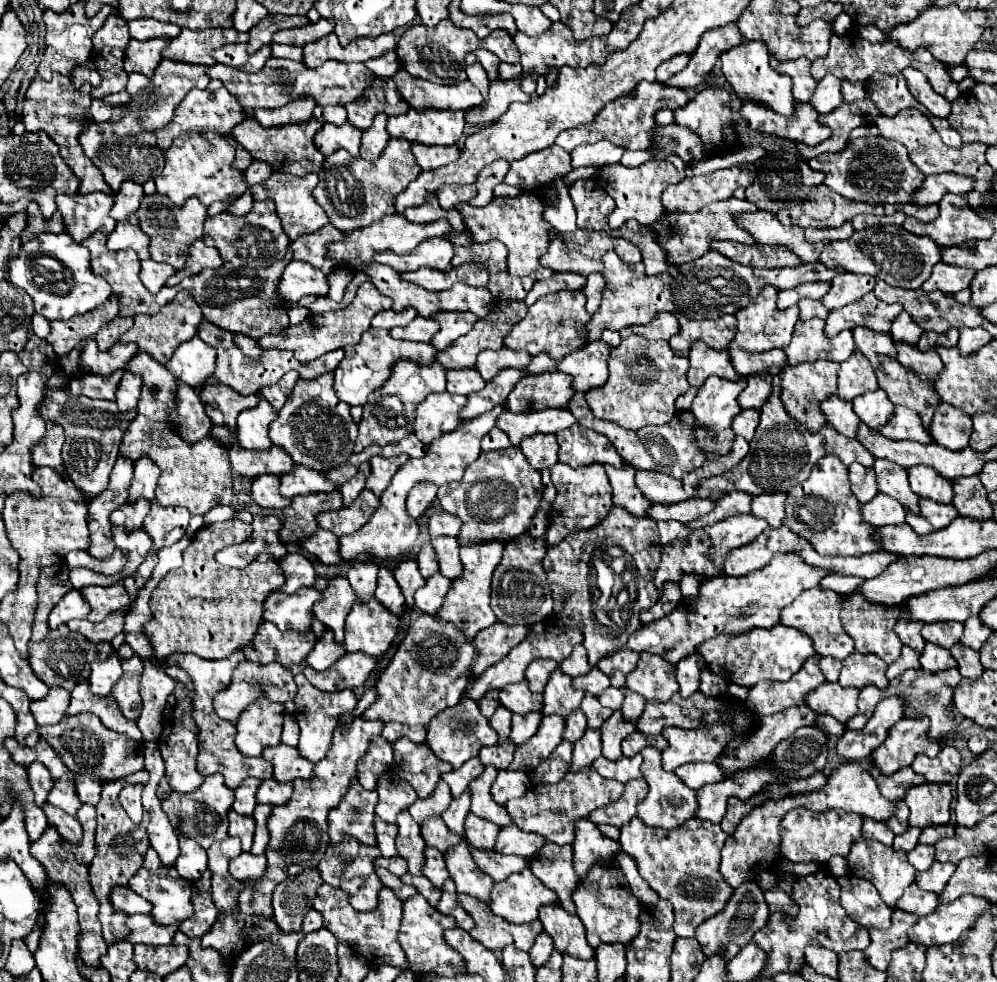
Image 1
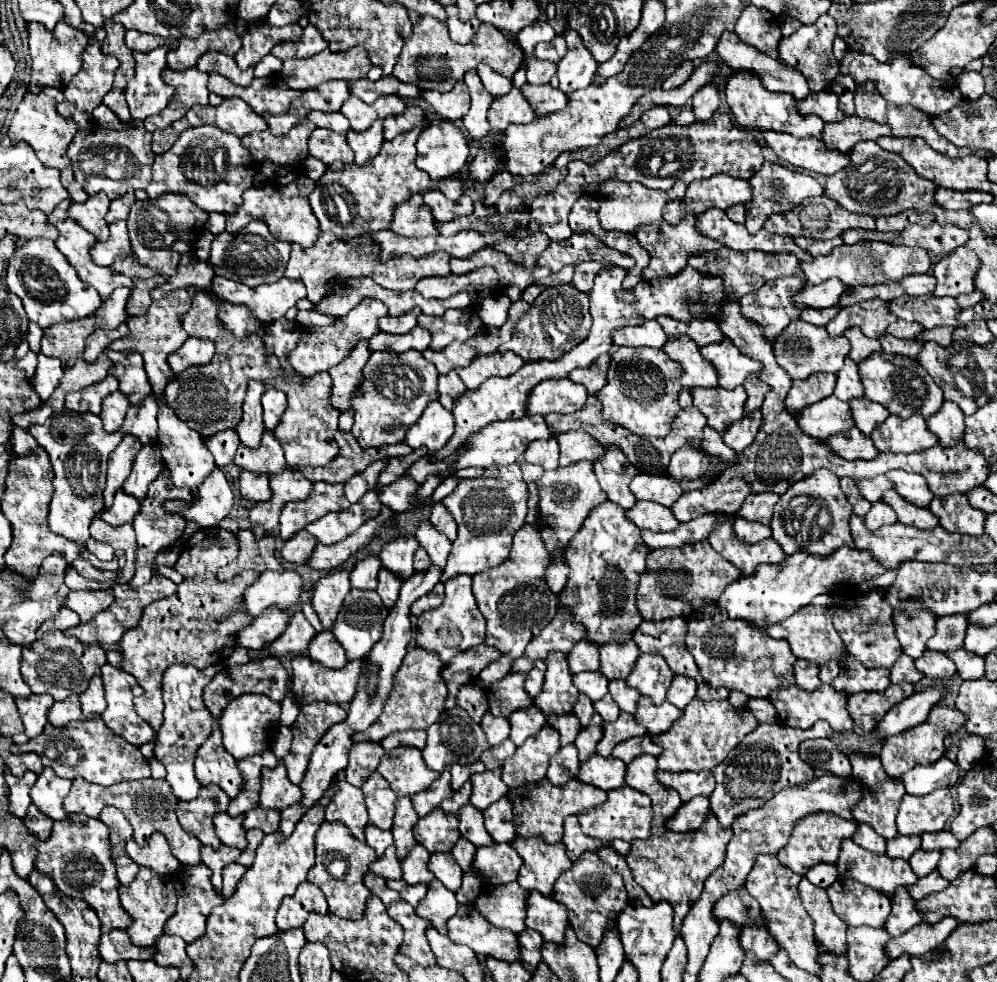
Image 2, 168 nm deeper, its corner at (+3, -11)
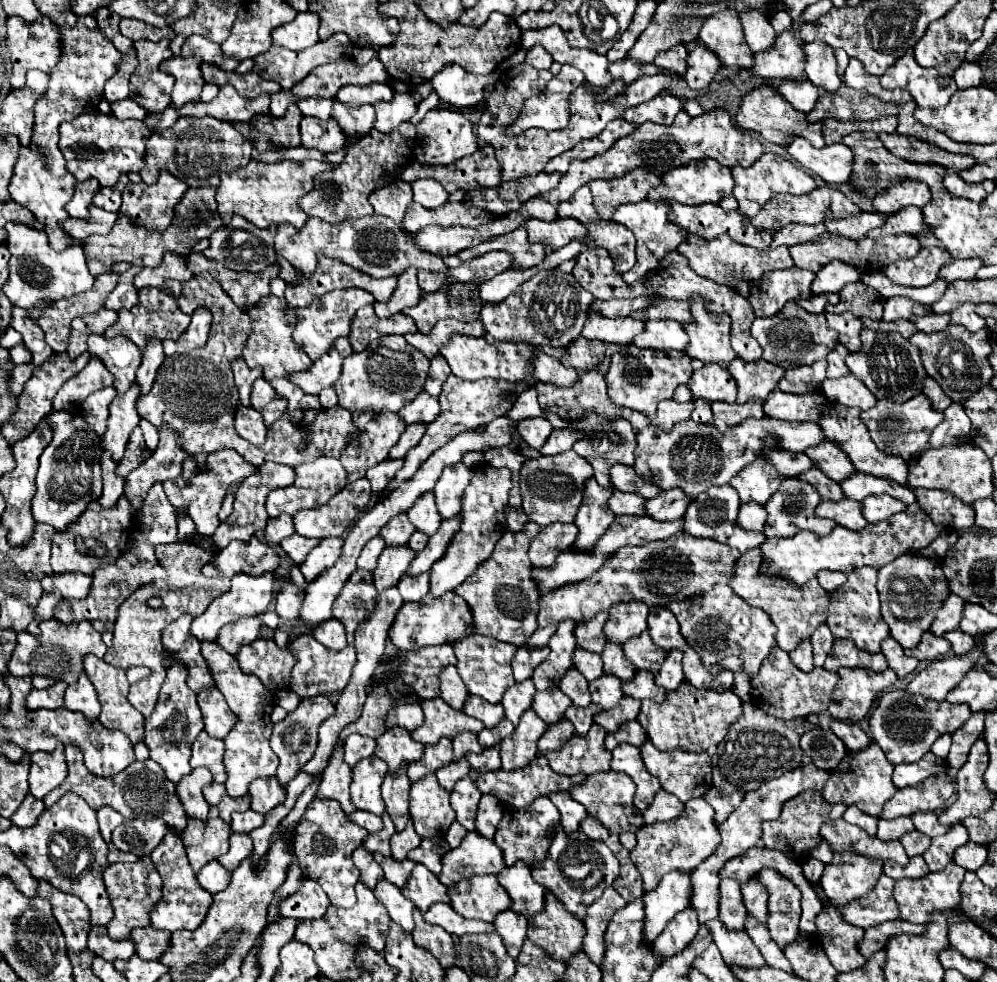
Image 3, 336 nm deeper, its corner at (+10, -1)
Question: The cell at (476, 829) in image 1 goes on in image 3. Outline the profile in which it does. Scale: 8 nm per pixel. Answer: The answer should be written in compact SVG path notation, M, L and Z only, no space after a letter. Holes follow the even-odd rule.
M469 777L455 783L451 791L451 807L457 813L457 821L467 831L475 829L475 811L477 811L479 799L481 799L481 791L475 787L475 783Z

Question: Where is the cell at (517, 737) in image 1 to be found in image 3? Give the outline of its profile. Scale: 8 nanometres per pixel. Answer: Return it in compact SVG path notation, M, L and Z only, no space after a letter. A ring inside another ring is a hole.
M523 681L523 683L515 683L511 689L505 691L501 705L505 707L505 717L517 725L519 717L531 709L531 701L535 697L535 685L533 681Z

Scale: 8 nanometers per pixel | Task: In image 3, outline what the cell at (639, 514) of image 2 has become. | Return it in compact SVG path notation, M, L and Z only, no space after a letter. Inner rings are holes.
M613 491L609 499L609 507L615 515L645 515L647 499L639 497L637 493L619 493Z

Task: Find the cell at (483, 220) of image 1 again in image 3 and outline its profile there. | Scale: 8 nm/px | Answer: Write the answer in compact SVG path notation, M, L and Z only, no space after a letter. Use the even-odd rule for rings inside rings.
M411 203L409 209L407 209L407 215L403 219L403 229L409 231L409 233L417 233L421 231L423 227L431 225L433 223L433 213L431 209L425 209L421 207L419 203Z

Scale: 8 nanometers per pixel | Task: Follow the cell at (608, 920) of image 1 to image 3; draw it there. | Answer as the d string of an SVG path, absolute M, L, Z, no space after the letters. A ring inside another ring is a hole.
M559 827L551 839L551 847L545 861L533 867L533 877L547 891L551 891L571 915L583 921L583 917L587 915L587 905L599 899L603 889L613 885L619 877L619 861L603 841L593 841L587 835L583 835L583 831L567 835Z

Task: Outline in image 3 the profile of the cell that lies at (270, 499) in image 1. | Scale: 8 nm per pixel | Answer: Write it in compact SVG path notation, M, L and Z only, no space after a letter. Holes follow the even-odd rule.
M223 449L223 451L211 453L207 457L207 471L205 469L199 471L199 475L195 475L191 481L187 481L187 485L179 477L179 479L173 479L173 481L165 481L163 487L165 487L165 493L167 493L167 497L169 497L169 501L171 501L173 507L185 507L187 509L189 517L197 525L197 533L211 537L211 533L220 524L218 513L225 497L225 490L232 483L241 483L251 473L255 473L255 467L247 463L237 451Z

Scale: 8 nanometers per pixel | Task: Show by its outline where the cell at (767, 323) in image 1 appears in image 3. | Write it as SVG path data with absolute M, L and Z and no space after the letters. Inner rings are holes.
M785 269L765 273L759 281L749 283L749 297L757 317L775 315L787 299L807 299L811 297L809 285L815 279L815 273L803 269Z

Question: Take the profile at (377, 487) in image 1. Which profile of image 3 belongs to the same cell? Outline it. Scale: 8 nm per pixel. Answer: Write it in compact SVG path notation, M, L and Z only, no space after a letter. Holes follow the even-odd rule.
M421 423L409 425L409 427L405 429L403 437L397 441L397 445L389 451L389 457L391 457L391 459L401 459L411 447L415 447L415 445L421 441L423 435L425 435L425 425L421 425Z

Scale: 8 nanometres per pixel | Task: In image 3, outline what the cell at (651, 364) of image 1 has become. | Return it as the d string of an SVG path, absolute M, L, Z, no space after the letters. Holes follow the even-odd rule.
M627 345L621 351L611 355L611 365L605 375L609 397L615 405L627 407L647 417L655 417L657 403L663 399L671 399L677 385L687 383L691 377L691 359L681 351L657 351L657 349L639 349L635 345Z

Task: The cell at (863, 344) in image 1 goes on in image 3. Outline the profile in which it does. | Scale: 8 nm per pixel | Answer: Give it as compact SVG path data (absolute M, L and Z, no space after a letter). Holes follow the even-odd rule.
M827 313L827 325L839 333L839 341L841 341L851 353L855 353L855 351L861 349L859 333L861 333L861 329L863 329L863 321L861 321L859 317L855 317L853 313L841 313L841 315L831 315L831 313Z

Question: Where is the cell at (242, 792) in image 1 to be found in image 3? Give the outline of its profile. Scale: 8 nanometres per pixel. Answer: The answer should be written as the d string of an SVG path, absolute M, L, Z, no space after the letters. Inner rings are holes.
M205 641L205 643L201 643L201 653L217 681L217 689L223 693L229 709L239 719L235 729L231 729L231 733L225 737L225 767L227 767L227 775L229 775L225 787L227 787L227 793L237 799L237 797L247 795L247 787L251 781L255 781L259 777L271 777L277 771L277 755L269 747L269 737L271 737L271 729L273 729L269 713L275 707L275 703L273 703L275 695L263 687L259 677L251 677L251 675L243 673L239 669L235 657L231 657L227 651L219 649L219 645Z

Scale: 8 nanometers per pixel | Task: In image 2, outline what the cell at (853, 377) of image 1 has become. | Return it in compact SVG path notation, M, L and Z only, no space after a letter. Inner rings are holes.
M846 357L844 367L838 371L834 395L842 401L864 397L864 387L862 387L862 381L860 381L860 375L858 375L858 365L850 357Z

